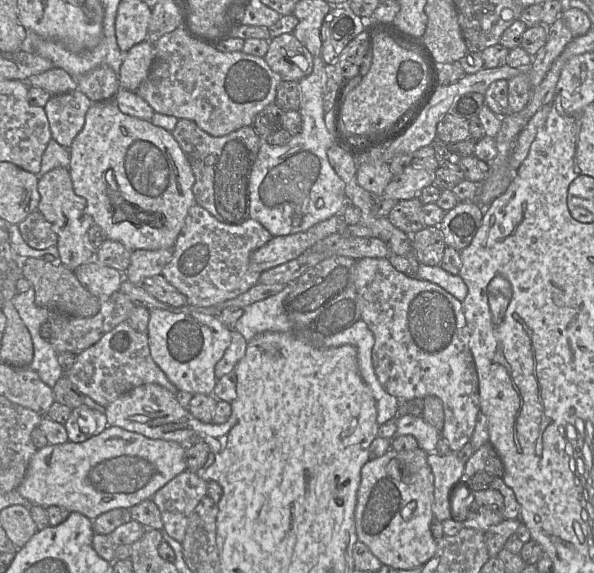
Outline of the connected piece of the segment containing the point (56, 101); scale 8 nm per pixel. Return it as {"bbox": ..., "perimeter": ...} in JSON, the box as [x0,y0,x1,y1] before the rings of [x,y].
{"bbox":[44,89,92,149],"perimeter":[[[79,89],[52,95],[44,106],[51,139],[69,149],[85,124],[86,113],[91,103],[92,101]]]}

